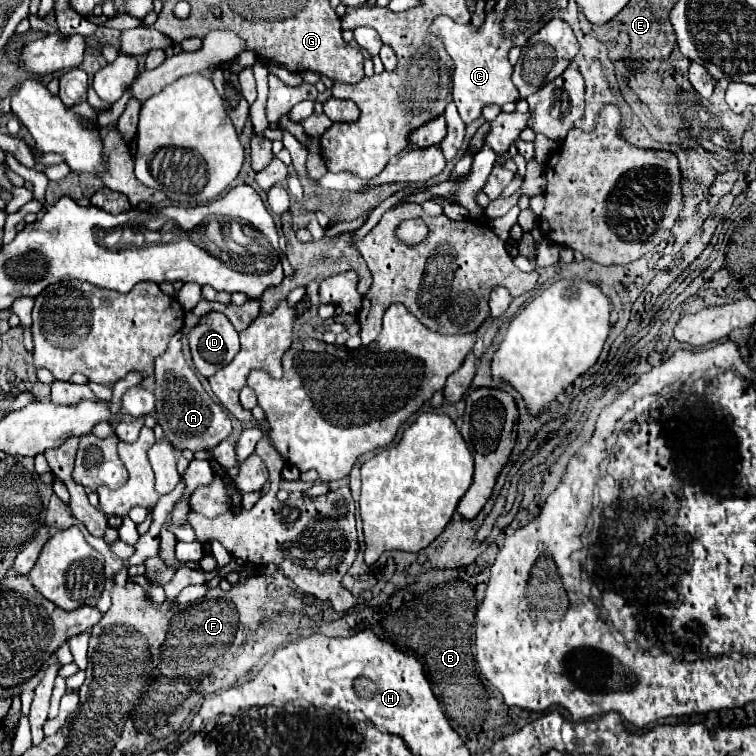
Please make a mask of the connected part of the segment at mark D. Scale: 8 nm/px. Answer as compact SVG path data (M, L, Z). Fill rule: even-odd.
M209 312L201 324L185 334L191 346L193 364L203 376L213 376L239 352L239 334L221 312Z

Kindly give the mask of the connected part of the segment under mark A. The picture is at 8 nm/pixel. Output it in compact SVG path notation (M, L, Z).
M177 332L167 352L155 362L155 414L157 424L163 428L165 438L177 450L213 450L219 442L223 442L231 434L231 420L225 410L221 410L211 396L203 390L191 366L185 362L181 354L181 332Z

